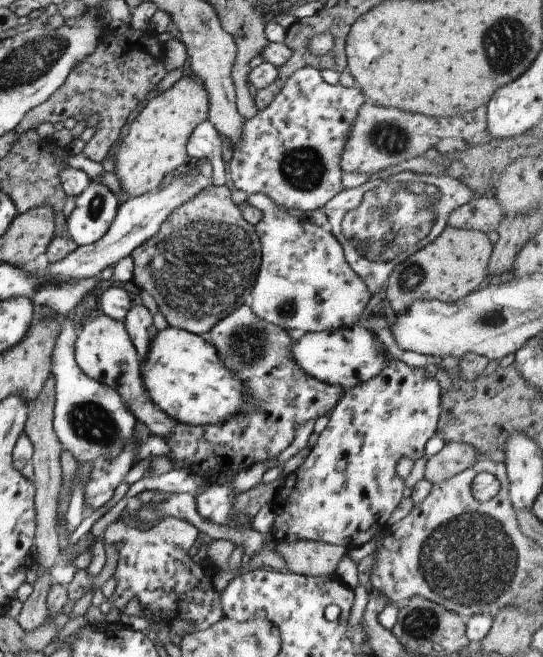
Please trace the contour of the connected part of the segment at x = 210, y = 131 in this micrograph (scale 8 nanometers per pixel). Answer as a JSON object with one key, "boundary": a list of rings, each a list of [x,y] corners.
{"boundary":[[[208,120],[202,122],[187,142],[188,156],[204,160],[220,160],[223,137]]]}

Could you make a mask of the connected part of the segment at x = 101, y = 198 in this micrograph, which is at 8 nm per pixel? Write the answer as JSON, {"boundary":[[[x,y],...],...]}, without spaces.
{"boundary":[[[90,181],[86,190],[76,197],[75,208],[68,216],[67,236],[78,245],[89,245],[100,240],[106,232],[122,199],[101,182]]]}

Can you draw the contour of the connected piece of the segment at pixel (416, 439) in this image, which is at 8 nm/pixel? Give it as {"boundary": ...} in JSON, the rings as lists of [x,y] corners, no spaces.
{"boundary":[[[390,355],[389,357],[390,360],[388,360],[386,368],[384,368],[376,378],[372,378],[372,380],[368,382],[362,382],[362,384],[358,384],[358,386],[344,391],[338,404],[336,404],[328,414],[330,420],[326,428],[319,434],[318,441],[314,444],[314,447],[311,448],[304,463],[286,478],[284,485],[279,488],[278,493],[274,496],[274,501],[271,503],[274,524],[270,534],[276,543],[308,540],[344,546],[344,548],[352,550],[353,548],[362,546],[364,542],[368,542],[368,540],[374,538],[375,534],[378,534],[380,530],[385,530],[388,526],[388,519],[392,516],[392,512],[394,512],[396,506],[398,506],[403,499],[402,492],[405,488],[404,478],[396,473],[396,464],[398,464],[402,458],[417,461],[424,456],[426,442],[428,442],[434,434],[438,422],[440,422],[440,413],[442,410],[442,394],[440,394],[440,384],[436,378],[428,378],[426,372],[424,372],[425,368],[411,368],[407,366],[406,359],[400,361]]]}

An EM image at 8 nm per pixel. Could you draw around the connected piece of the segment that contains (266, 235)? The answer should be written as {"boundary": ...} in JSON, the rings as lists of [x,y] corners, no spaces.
{"boundary":[[[249,194],[248,203],[262,211],[262,220],[255,226],[261,242],[262,258],[252,287],[250,305],[254,314],[295,334],[349,329],[358,324],[372,294],[366,282],[346,262],[342,244],[332,232],[323,230],[307,218],[290,216],[285,207],[278,206],[266,194]]]}

